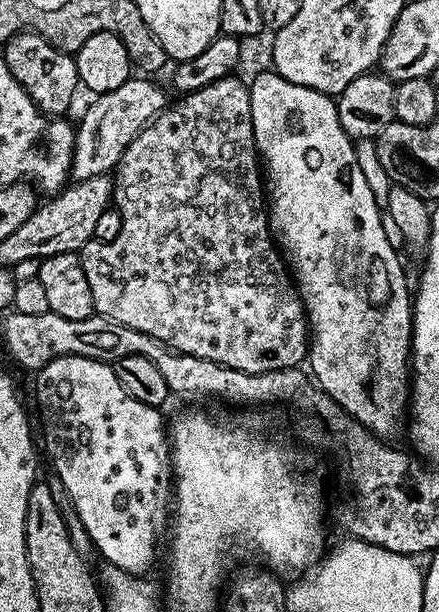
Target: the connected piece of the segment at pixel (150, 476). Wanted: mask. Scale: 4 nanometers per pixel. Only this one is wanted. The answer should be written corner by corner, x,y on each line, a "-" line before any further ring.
60,357
44,365
42,369
36,370
35,377
37,377
37,405
41,408
41,421
45,424
45,449
53,460
52,470
63,479
63,485
70,495
71,503
79,513
83,527
87,527
87,535
91,535
98,554
102,558
105,557
104,560
108,564
123,567
123,571
128,573
148,574
150,572
148,569
157,561
157,548
160,545
162,548
170,532
171,502
175,497
174,490
171,488
171,437
166,426
165,429
161,426
162,410
147,403
139,403
139,399
127,395
123,383
119,383
116,368
103,361
86,357

